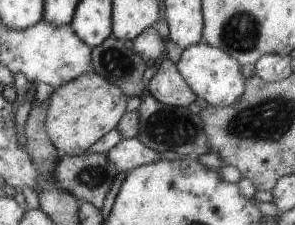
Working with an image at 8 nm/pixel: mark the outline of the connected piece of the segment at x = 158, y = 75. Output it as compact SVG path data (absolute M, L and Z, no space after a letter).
M170 58L160 60L160 67L148 82L148 93L160 103L172 107L189 107L197 95L190 89L186 80Z

